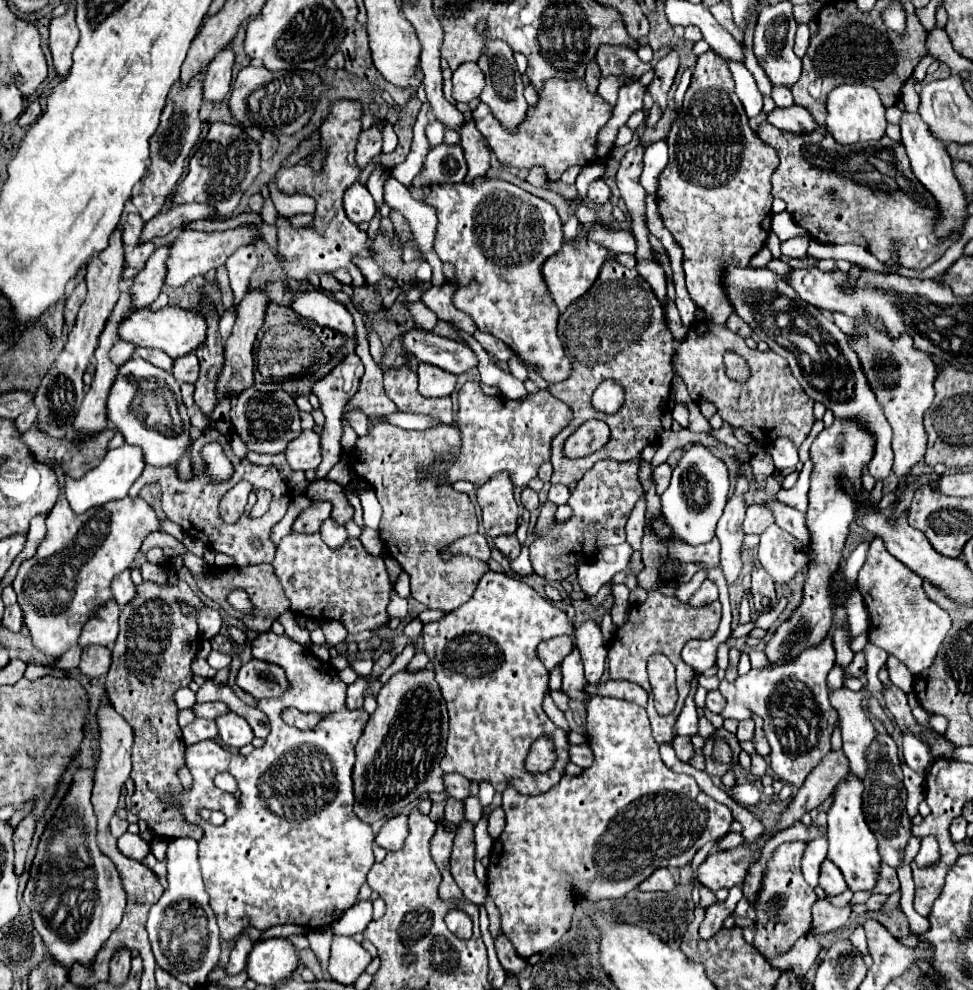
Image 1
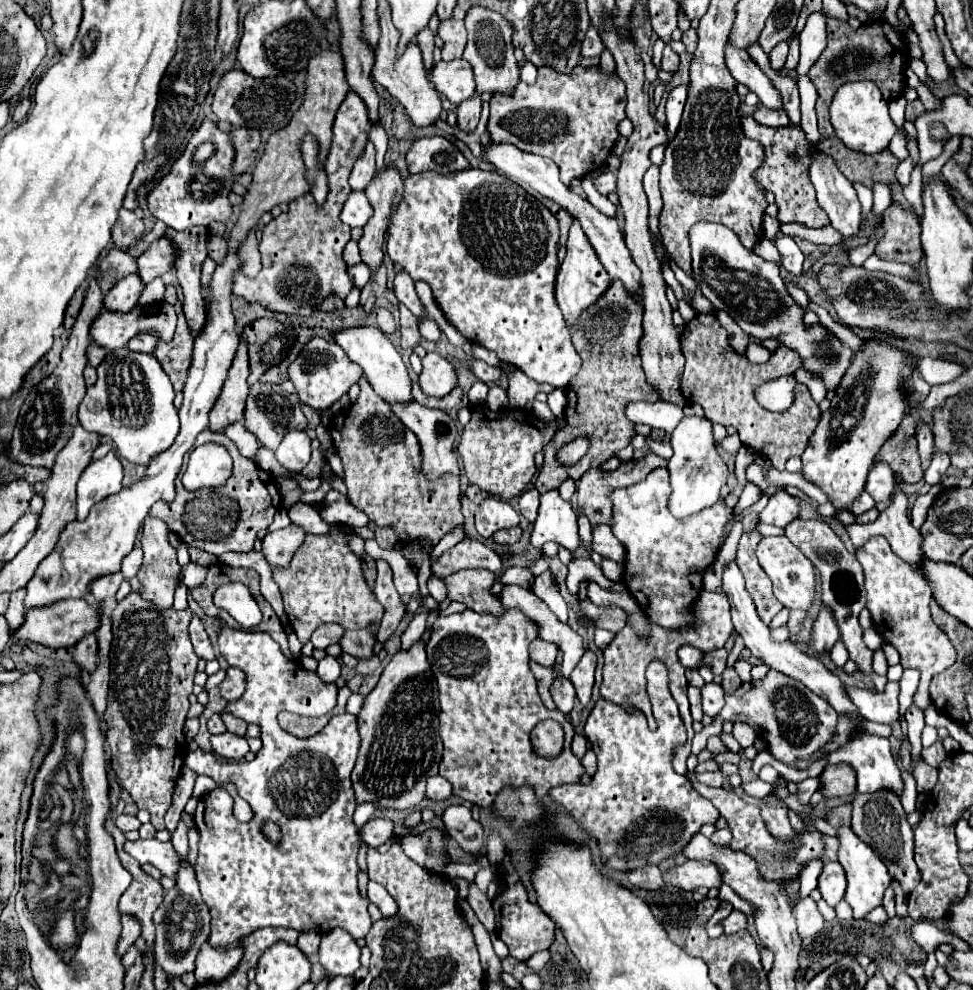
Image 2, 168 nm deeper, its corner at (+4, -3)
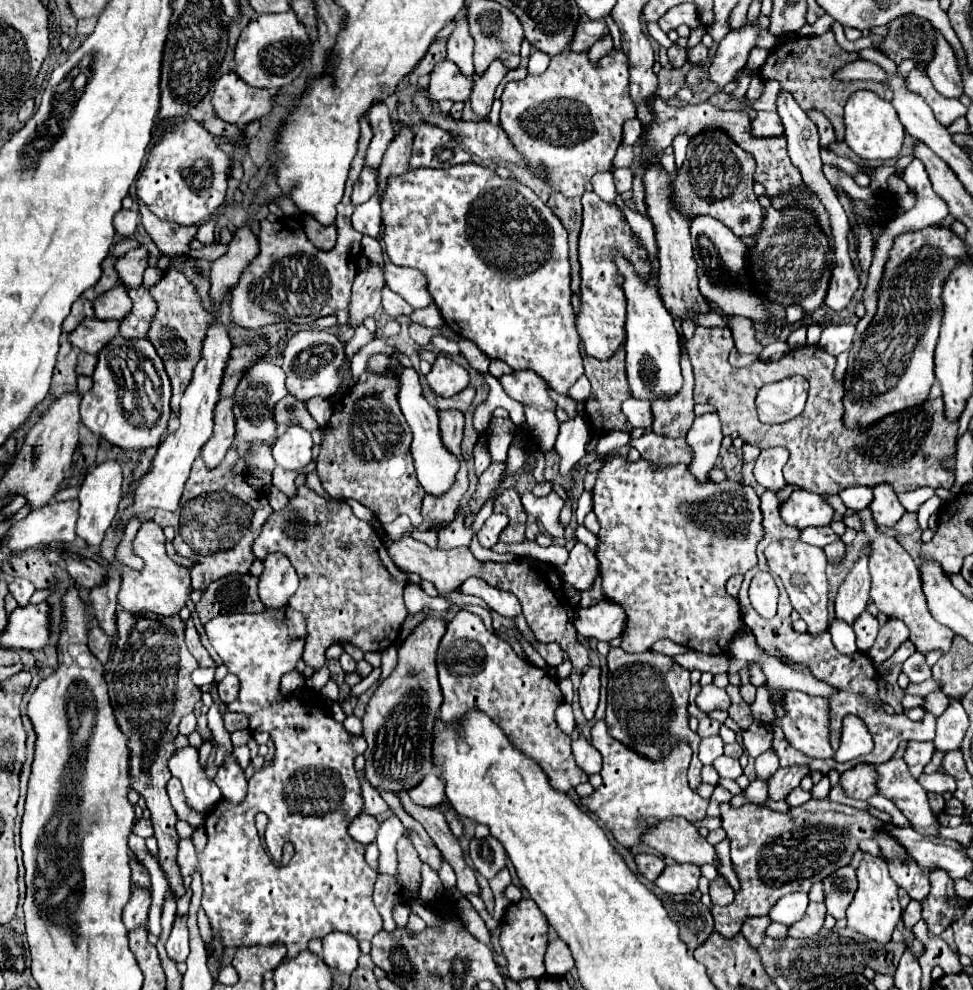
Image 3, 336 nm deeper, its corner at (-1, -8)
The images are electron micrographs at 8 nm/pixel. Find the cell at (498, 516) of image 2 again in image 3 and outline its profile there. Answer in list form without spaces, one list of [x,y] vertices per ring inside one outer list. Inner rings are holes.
[[[491,514],[491,516],[485,520],[483,528],[477,532],[481,546],[483,546],[483,548],[491,548],[491,546],[499,540],[499,534],[503,532],[503,528],[505,528],[507,524],[509,524],[509,518],[507,518],[505,514]]]

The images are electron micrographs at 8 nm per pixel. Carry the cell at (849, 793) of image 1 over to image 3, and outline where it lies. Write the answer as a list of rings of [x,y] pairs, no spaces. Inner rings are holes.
[[[869,852],[863,854],[863,860],[857,868],[857,880],[859,888],[855,892],[853,902],[847,908],[847,926],[861,932],[869,940],[877,940],[881,944],[891,940],[891,932],[895,930],[897,922],[901,920],[901,906],[897,900],[899,886],[891,880],[887,864],[881,858],[871,856]]]

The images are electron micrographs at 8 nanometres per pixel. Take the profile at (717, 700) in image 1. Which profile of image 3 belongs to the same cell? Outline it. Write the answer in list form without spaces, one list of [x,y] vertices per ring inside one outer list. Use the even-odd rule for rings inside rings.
[[[703,686],[695,702],[697,702],[697,706],[703,712],[727,710],[729,708],[729,696],[727,696],[727,692],[723,688],[717,688],[717,686]]]

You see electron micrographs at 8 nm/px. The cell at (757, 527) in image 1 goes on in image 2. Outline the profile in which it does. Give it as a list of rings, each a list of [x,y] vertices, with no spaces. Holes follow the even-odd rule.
[[[778,491],[772,495],[764,511],[760,511],[762,523],[772,523],[778,527],[786,527],[794,519],[800,517],[800,501],[786,491]]]

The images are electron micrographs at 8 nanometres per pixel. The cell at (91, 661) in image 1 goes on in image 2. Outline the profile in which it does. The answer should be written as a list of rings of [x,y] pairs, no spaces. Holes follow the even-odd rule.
[[[88,633],[86,637],[82,637],[76,645],[74,645],[74,661],[84,667],[88,673],[92,673],[96,669],[98,663],[98,643],[96,643],[96,635]]]

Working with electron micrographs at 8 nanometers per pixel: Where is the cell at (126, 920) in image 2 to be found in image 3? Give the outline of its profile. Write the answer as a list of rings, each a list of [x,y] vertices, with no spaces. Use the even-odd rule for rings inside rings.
[[[133,888],[131,900],[127,902],[127,906],[123,910],[123,924],[125,924],[127,932],[133,932],[133,928],[141,928],[147,924],[149,906],[151,906],[149,892]]]

